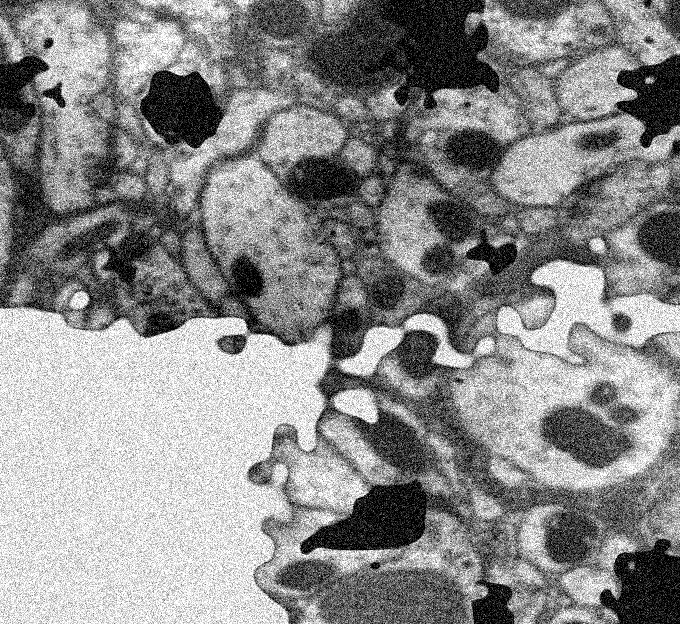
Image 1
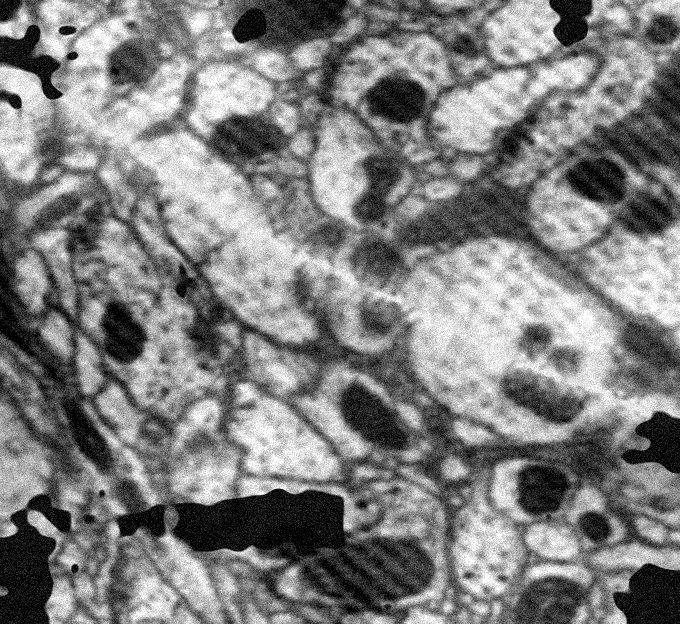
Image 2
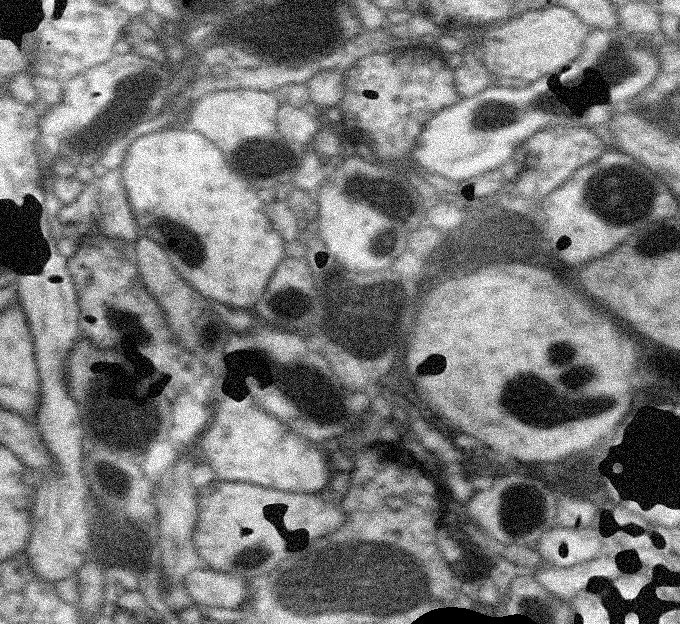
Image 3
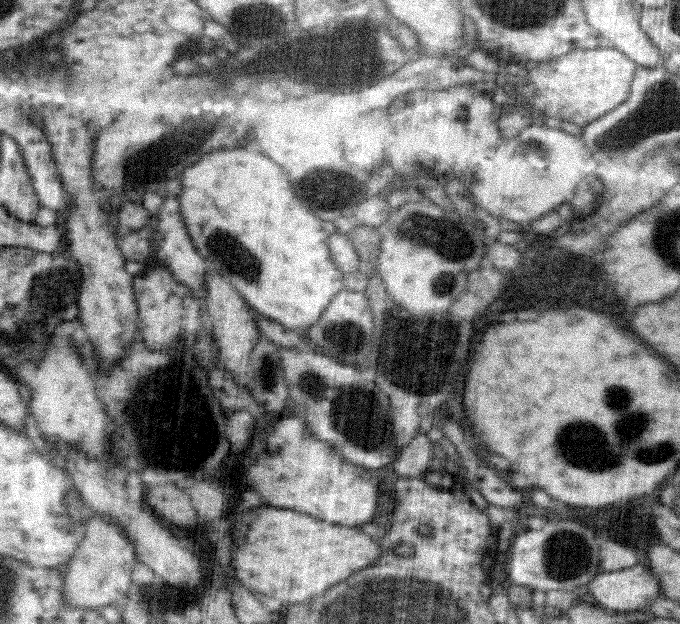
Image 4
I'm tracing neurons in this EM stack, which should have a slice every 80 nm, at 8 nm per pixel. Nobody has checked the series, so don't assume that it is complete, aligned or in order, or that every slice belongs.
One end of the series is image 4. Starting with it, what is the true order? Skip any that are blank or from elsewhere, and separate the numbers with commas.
4, 3, 1, 2

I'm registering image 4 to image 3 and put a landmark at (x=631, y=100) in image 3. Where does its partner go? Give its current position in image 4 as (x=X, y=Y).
(x=678, y=145)

